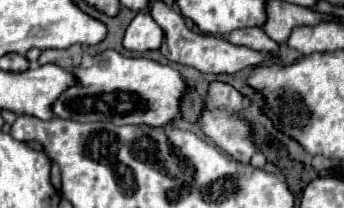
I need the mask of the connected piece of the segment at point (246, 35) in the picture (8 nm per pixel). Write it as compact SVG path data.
M241 28L241 30L233 30L225 36L231 44L235 46L247 46L251 50L261 50L261 52L275 52L279 48L279 44L271 38L267 38L267 34L263 34L261 28Z

